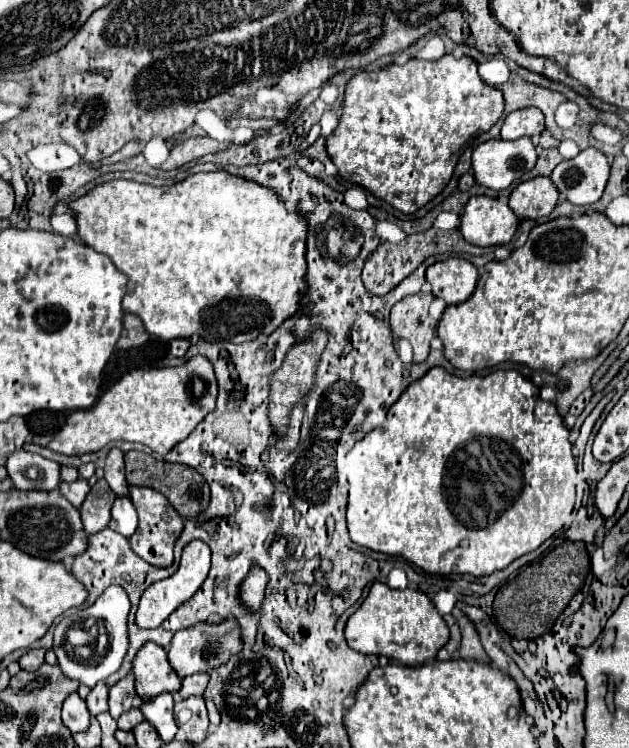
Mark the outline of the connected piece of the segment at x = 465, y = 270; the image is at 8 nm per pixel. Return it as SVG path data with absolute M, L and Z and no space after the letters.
M446 259L426 269L426 281L432 285L434 297L454 305L466 301L474 293L478 271L466 259Z

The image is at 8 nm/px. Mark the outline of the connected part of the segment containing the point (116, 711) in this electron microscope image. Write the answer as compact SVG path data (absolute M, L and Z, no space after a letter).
M128 673L116 685L110 687L110 699L108 699L110 701L110 715L114 719L118 719L122 711L128 711L132 707L134 695L136 695L136 691L134 691L134 675Z

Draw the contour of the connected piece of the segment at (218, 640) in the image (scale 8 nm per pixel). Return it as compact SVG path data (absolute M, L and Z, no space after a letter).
M226 621L226 623L218 623L218 625L198 623L194 627L178 631L172 637L168 659L170 659L172 669L180 677L186 677L186 675L194 675L194 673L208 673L208 671L212 671L220 663L226 663L226 659L230 655L238 653L240 649L242 649L240 631L238 631L238 625L234 621Z

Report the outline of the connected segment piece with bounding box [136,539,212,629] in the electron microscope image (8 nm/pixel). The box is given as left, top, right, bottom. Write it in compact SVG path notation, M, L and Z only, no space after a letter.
M194 539L194 541L190 541L186 547L184 547L184 551L182 551L182 561L180 561L180 567L178 567L178 571L174 573L174 575L170 575L168 579L160 579L160 581L156 581L156 583L152 583L146 591L144 591L144 595L142 595L142 599L140 599L140 605L138 605L138 611L136 611L136 625L140 627L140 629L154 629L154 627L158 627L176 607L180 607L186 599L190 599L196 591L198 591L198 587L204 583L204 579L206 579L206 575L208 575L208 571L210 571L210 547L204 543L204 541L200 541L200 539Z

